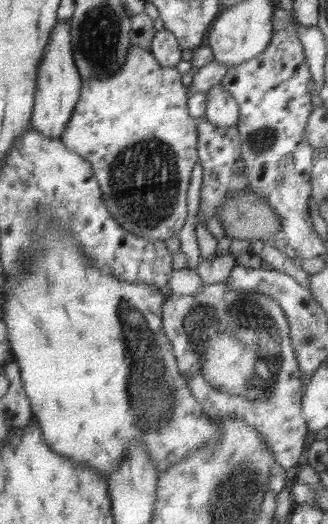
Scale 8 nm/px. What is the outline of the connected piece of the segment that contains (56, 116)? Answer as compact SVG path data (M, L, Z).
M57 21L51 29L47 47L43 53L43 59L39 63L37 89L35 89L35 102L31 117L31 125L45 137L61 138L61 133L67 127L71 113L79 101L82 80L71 47L70 21Z

